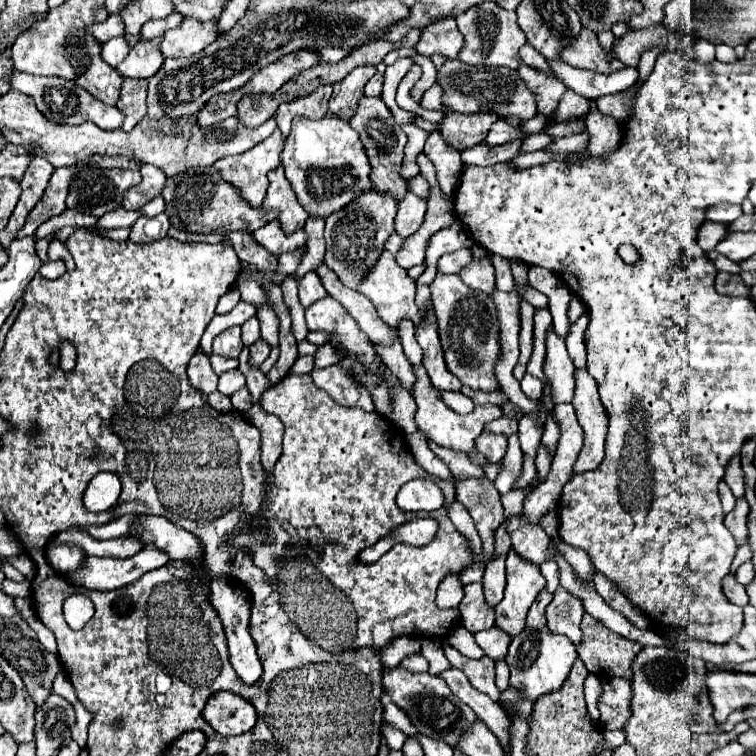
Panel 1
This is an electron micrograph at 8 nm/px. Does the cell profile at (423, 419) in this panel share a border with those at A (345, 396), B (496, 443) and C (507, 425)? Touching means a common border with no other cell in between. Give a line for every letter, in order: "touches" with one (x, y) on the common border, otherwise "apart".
A: apart
B: touches (477, 449)
C: touches (491, 419)

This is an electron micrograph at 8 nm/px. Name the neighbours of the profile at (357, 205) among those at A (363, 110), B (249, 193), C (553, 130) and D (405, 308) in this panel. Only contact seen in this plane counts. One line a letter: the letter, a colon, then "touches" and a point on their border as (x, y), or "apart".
A: touches (385, 192)
B: apart
C: apart
D: touches (369, 267)

